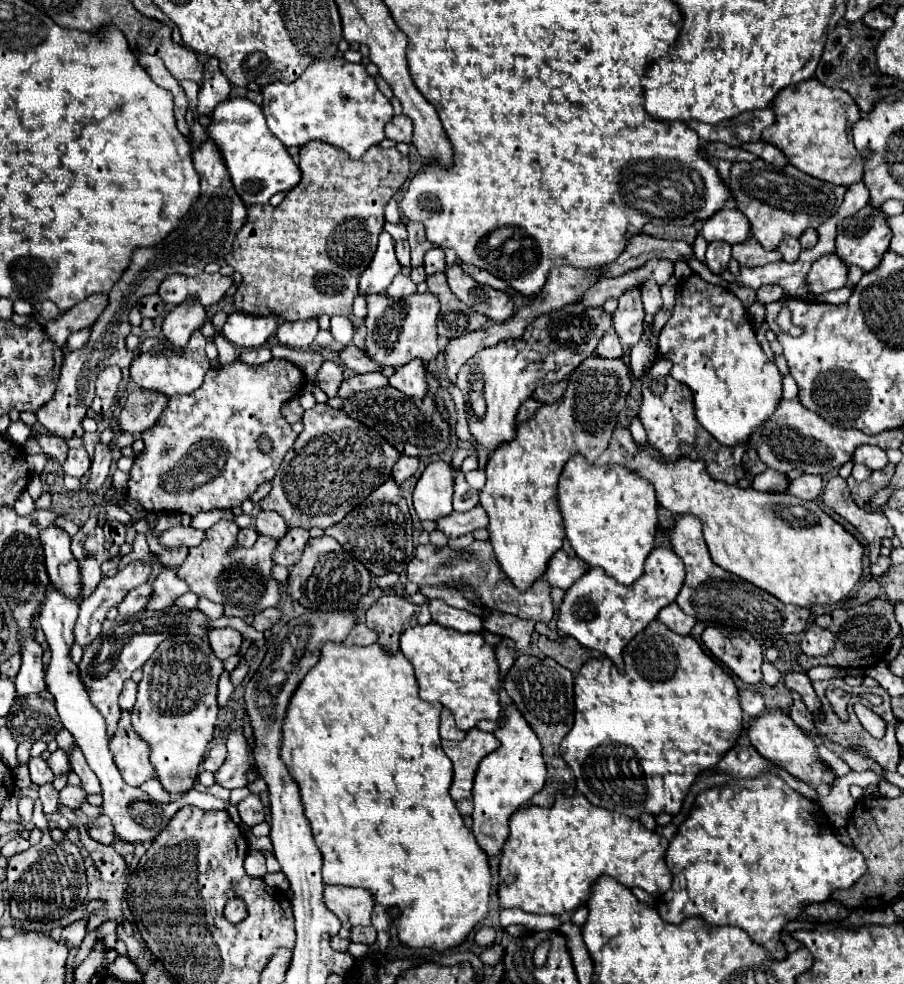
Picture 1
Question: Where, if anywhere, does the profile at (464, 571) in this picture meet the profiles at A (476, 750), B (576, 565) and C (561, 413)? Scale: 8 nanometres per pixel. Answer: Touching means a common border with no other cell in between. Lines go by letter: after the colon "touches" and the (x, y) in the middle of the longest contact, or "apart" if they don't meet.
A: apart
B: touches (547, 582)
C: touches (506, 575)

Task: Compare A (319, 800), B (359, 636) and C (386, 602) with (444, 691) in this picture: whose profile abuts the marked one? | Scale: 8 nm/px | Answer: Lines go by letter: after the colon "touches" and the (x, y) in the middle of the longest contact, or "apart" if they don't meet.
A: touches (417, 680)
B: apart
C: touches (401, 634)

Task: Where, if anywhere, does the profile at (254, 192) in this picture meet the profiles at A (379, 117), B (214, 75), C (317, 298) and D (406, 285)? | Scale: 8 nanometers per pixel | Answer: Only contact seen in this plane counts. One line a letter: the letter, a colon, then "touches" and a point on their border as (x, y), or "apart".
A: touches (269, 128)
B: touches (219, 102)
C: touches (301, 176)
D: apart

